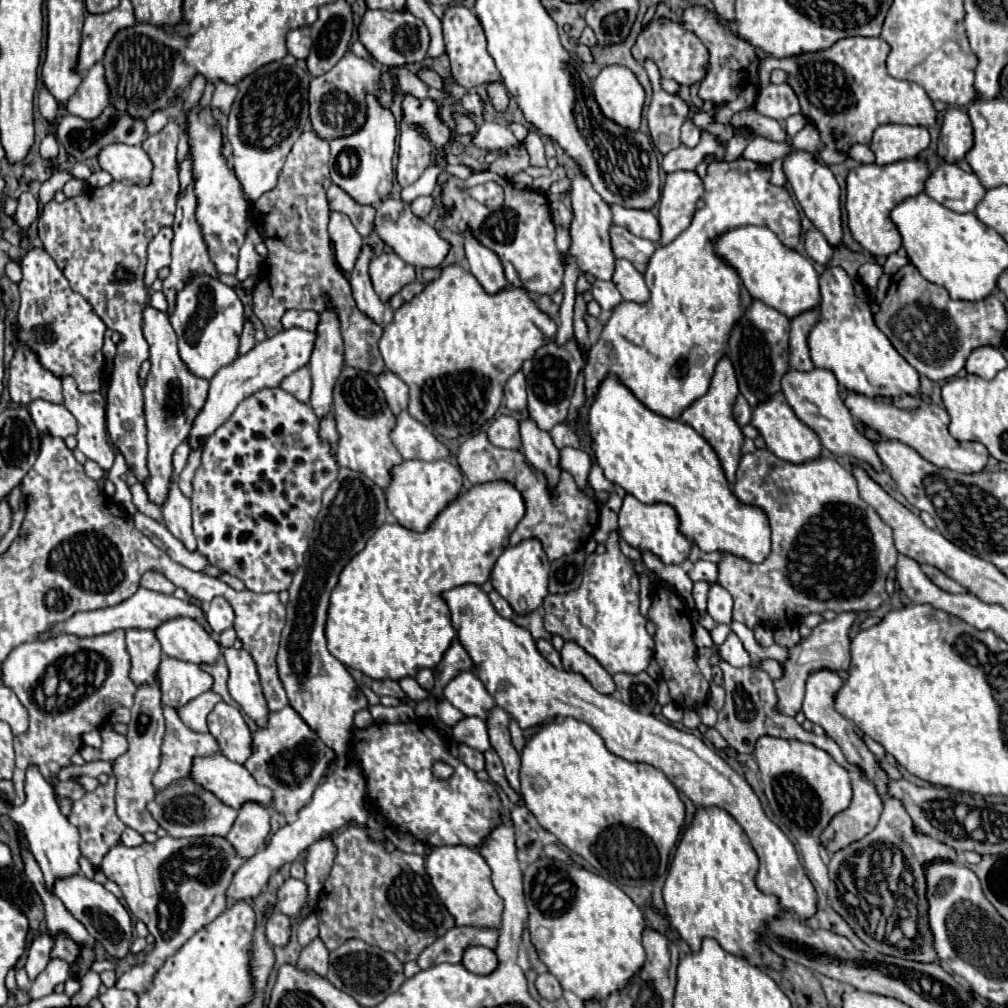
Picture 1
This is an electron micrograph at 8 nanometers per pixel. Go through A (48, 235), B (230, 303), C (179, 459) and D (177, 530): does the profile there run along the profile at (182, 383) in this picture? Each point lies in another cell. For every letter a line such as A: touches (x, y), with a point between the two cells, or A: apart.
A: touches (145, 435)
B: touches (180, 356)
C: touches (172, 456)
D: touches (167, 491)

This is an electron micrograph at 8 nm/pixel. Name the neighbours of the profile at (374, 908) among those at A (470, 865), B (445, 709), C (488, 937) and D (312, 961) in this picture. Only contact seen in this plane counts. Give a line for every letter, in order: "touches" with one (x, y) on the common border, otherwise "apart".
A: touches (437, 893)
B: apart
C: touches (434, 941)
D: touches (324, 943)

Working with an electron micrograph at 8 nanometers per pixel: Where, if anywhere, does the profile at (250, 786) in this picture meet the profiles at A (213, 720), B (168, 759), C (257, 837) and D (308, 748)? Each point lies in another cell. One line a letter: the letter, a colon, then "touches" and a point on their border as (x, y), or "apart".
A: touches (230, 759)
B: touches (199, 755)
C: touches (255, 802)
D: touches (259, 783)

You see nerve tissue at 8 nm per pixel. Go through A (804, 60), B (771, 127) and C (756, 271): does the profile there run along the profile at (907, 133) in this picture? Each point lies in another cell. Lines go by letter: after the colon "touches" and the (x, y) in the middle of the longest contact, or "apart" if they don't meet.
A: touches (896, 123)
B: apart
C: apart

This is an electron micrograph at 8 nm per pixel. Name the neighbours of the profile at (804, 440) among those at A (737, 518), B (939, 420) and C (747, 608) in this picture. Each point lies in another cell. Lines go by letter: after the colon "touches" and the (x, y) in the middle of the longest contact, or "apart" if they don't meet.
A: apart
B: apart
C: touches (790, 461)

